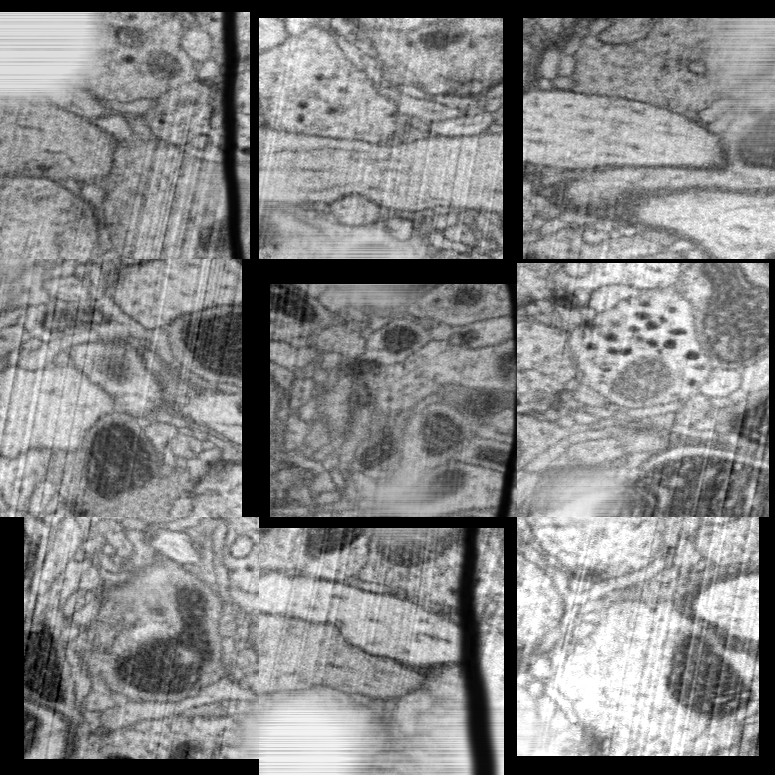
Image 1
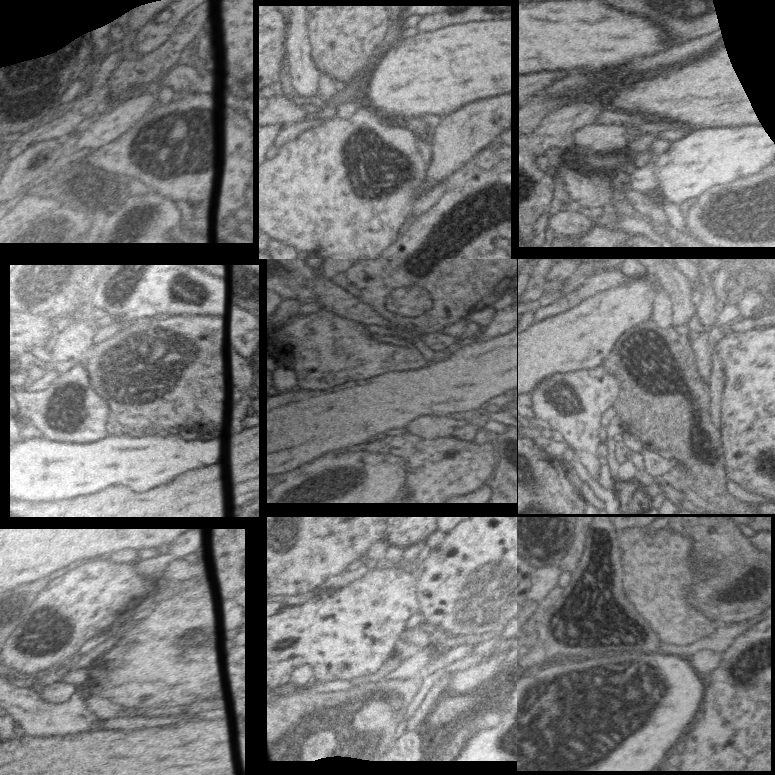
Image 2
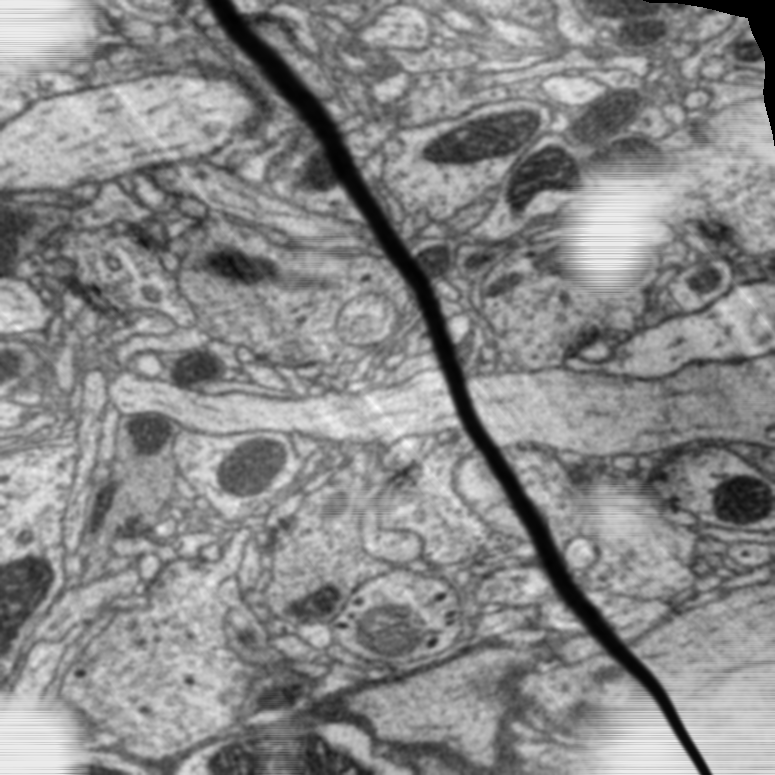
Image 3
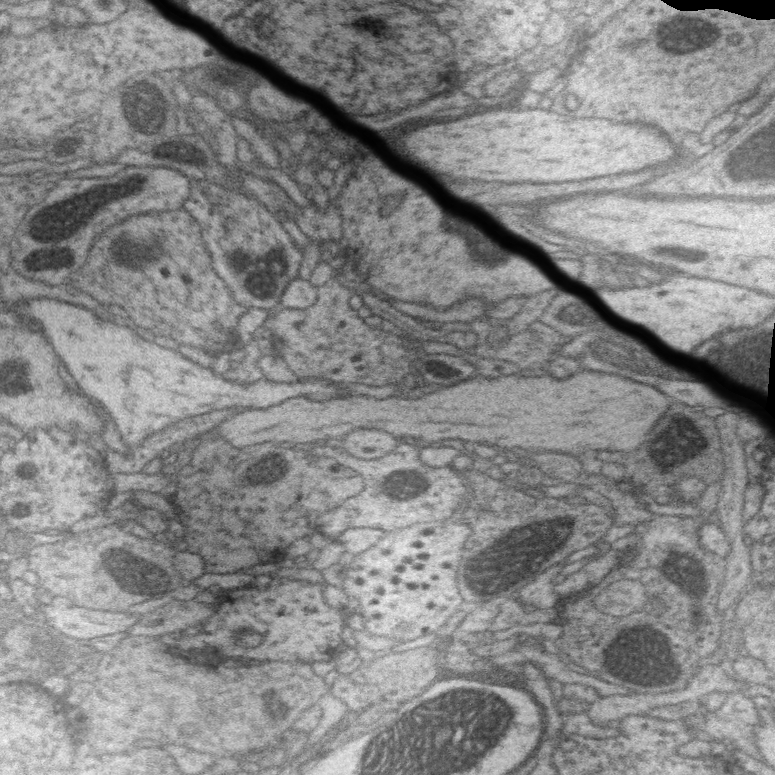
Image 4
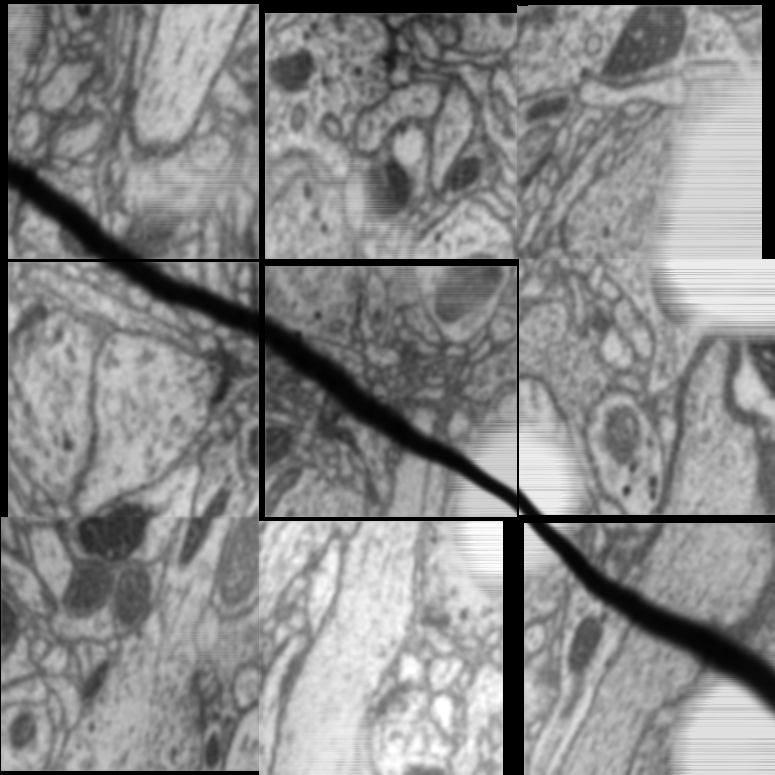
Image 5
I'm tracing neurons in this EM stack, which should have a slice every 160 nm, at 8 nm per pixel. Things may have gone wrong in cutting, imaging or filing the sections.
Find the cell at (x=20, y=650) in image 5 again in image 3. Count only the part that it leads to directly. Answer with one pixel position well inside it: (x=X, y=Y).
(x=716, y=21)

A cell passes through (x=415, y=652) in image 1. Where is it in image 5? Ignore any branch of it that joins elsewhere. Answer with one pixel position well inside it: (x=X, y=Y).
(x=253, y=758)

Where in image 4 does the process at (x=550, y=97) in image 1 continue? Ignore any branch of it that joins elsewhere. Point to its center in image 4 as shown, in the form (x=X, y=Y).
(x=528, y=147)

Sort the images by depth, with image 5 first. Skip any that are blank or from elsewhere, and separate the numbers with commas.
5, 3, 2, 1, 4

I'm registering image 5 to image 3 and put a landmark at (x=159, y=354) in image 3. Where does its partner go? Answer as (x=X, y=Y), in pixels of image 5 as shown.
(x=390, y=151)

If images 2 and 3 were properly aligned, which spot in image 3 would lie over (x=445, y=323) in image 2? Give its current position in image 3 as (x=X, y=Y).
(x=344, y=353)

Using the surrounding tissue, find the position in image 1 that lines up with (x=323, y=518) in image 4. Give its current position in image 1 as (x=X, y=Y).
(x=567, y=269)

